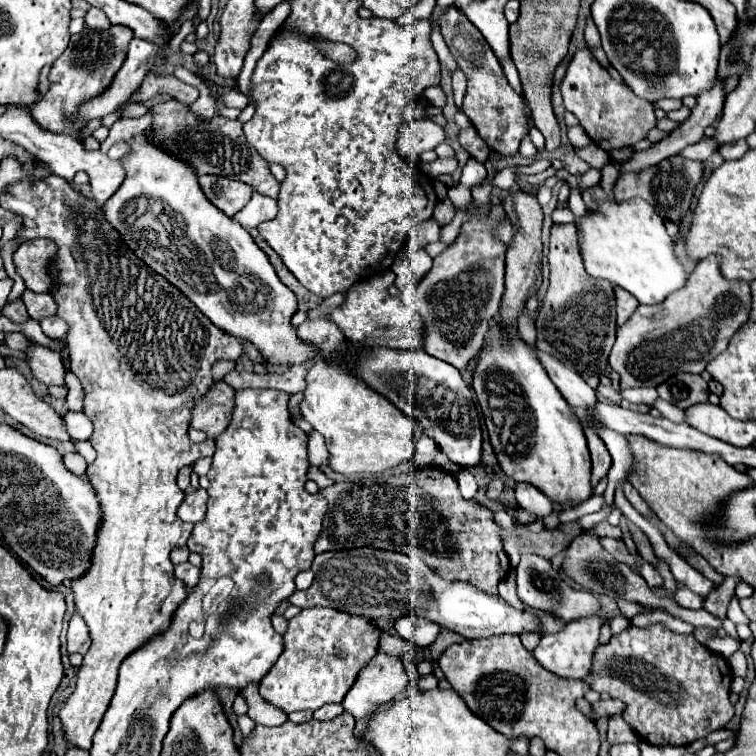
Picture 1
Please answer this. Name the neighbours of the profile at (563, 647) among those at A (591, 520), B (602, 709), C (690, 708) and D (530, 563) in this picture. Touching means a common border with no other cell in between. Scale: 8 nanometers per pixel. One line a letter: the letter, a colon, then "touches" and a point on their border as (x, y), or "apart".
A: apart
B: apart
C: touches (591, 662)
D: touches (583, 617)

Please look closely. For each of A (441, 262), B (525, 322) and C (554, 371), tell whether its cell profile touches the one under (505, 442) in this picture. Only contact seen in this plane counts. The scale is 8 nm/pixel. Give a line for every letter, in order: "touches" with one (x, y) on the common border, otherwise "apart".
A: touches (484, 339)
B: touches (524, 341)
C: touches (550, 378)

